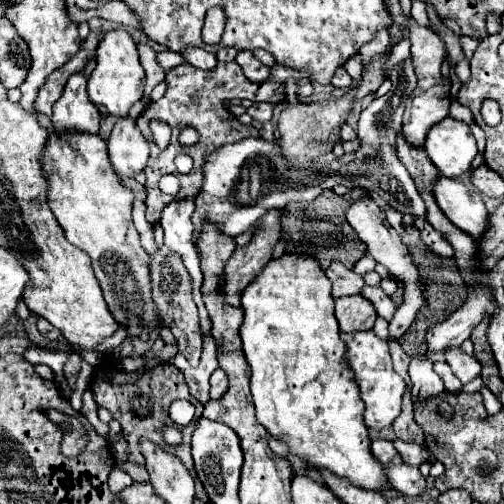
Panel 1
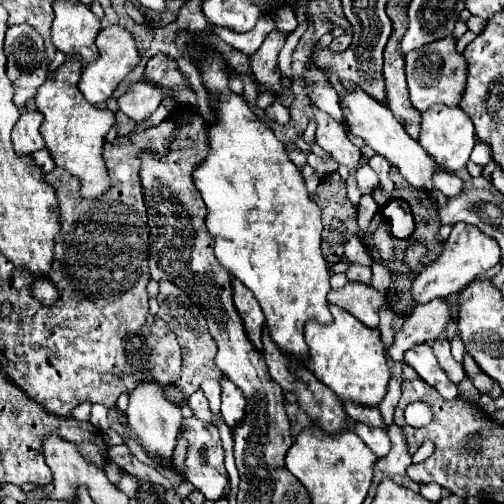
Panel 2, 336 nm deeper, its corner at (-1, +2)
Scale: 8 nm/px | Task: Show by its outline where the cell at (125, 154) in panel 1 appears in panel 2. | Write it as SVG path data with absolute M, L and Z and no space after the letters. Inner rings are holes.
M144 78L130 84L126 92L118 98L120 110L138 122L142 122L150 112L154 112L160 102L162 102L160 90L150 86Z

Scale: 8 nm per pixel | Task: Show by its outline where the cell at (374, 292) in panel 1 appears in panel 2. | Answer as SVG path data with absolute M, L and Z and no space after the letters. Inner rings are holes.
M350 262L350 264L348 264L348 270L346 270L346 276L348 276L348 280L356 280L356 282L366 282L366 284L370 284L372 272L370 272L370 266Z

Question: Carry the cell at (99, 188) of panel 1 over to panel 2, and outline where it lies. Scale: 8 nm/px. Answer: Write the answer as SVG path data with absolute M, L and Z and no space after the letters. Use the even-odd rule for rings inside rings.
M68 58L60 68L50 72L48 80L38 88L36 106L44 116L40 126L40 134L46 142L46 148L54 156L56 166L62 166L72 176L82 182L82 196L94 198L110 188L110 180L106 176L106 166L102 164L102 146L104 136L114 126L114 114L110 110L98 110L88 104L82 92L78 90L78 80L82 74L82 62L78 58Z

